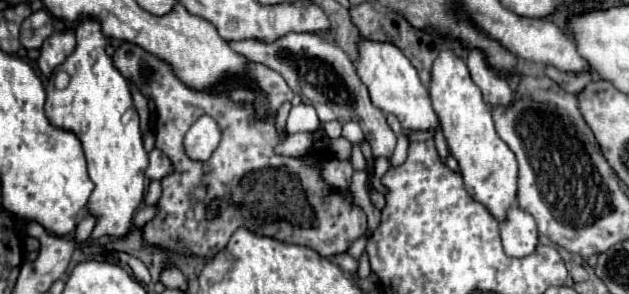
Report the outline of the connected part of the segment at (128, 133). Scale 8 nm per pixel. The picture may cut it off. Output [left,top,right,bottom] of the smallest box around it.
[45,19,149,237]

